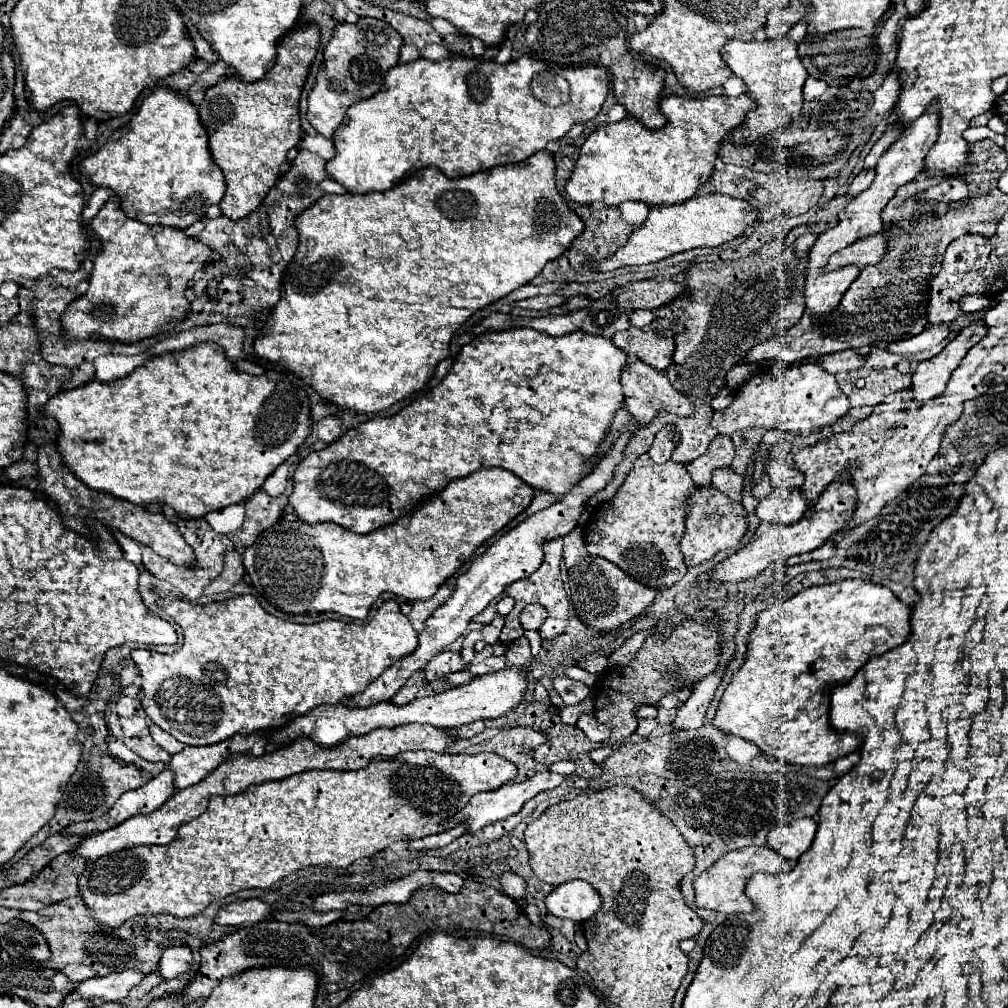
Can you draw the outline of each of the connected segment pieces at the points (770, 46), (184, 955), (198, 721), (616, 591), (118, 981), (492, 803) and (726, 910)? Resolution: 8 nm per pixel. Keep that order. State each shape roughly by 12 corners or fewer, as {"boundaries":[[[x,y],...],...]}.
{"boundaries":[[[728,40],[722,60],[756,102],[744,146],[786,128],[808,78],[798,40]],[[188,946],[168,948],[158,972],[164,980],[178,978],[192,968]],[[164,594],[174,654],[132,650],[142,706],[188,746],[364,692],[418,634],[296,624],[250,594]],[[580,528],[564,536],[578,618],[614,630],[658,594],[590,556]],[[138,970],[84,980],[72,990],[84,1000],[122,1002],[142,982]],[[536,772],[472,796],[450,820],[476,834],[514,816],[564,776]],[[770,846],[722,854],[694,878],[696,906],[740,914],[756,872],[788,872]]]}

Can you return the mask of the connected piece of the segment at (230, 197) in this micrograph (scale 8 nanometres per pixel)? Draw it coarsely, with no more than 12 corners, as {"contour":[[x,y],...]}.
{"contour":[[320,32],[280,38],[252,84],[218,80],[198,104],[220,202],[246,218],[300,142],[298,98]]}

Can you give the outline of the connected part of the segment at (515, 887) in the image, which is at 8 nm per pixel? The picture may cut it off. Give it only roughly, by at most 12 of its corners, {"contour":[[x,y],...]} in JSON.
{"contour":[[512,872],[500,876],[500,884],[512,900],[526,898],[524,878]]}

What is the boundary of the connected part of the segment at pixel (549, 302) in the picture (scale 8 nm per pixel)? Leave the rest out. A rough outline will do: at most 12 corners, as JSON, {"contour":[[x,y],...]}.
{"contour":[[534,296],[514,302],[514,306],[530,310],[548,310],[562,306],[562,296]]}

